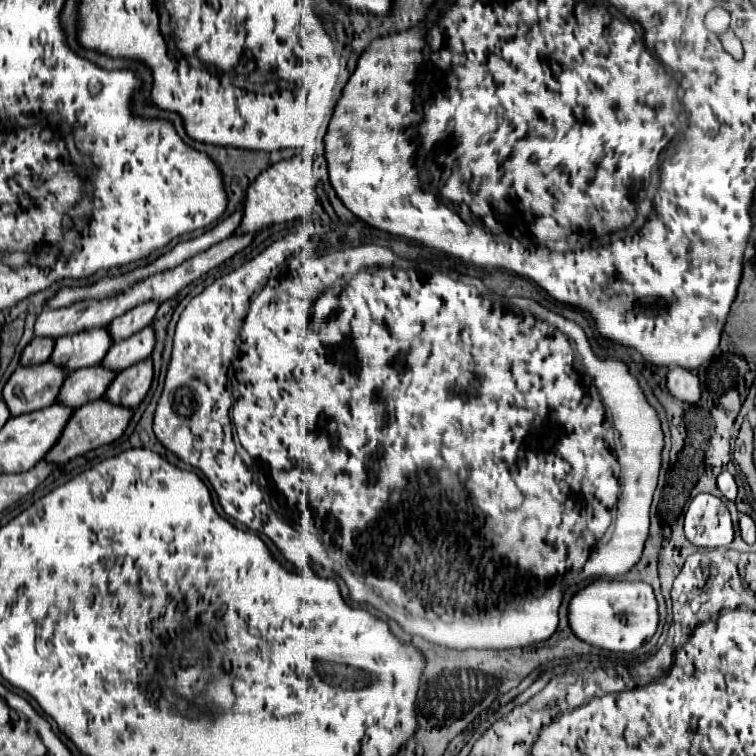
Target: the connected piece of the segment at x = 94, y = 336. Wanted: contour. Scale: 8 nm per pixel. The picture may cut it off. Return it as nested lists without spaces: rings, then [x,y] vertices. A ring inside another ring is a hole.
[[[105,327],[93,331],[81,331],[77,335],[65,335],[55,341],[49,361],[63,369],[75,371],[101,363],[111,347],[111,339]]]

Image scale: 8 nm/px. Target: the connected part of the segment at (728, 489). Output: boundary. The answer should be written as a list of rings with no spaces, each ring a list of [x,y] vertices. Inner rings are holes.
[[[723,471],[723,473],[717,477],[717,487],[719,487],[719,491],[723,493],[725,499],[735,501],[735,497],[737,497],[737,485],[735,485],[735,479],[733,479],[731,473]]]

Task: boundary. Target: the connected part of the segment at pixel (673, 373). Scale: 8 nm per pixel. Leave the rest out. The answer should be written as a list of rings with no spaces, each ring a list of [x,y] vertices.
[[[673,367],[669,373],[667,373],[667,389],[673,397],[693,405],[699,401],[701,397],[701,383],[699,379],[689,373],[687,369],[683,367]]]

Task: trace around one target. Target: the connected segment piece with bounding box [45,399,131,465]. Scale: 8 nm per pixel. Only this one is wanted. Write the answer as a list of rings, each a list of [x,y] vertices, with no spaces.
[[[97,399],[93,403],[87,403],[85,407],[79,407],[77,411],[73,411],[73,415],[69,417],[69,423],[65,423],[65,431],[61,433],[61,441],[55,443],[49,449],[49,455],[45,455],[45,461],[63,465],[63,463],[71,461],[77,455],[83,455],[83,453],[87,453],[87,451],[91,451],[91,449],[95,449],[99,445],[111,443],[111,441],[115,441],[117,437],[123,435],[123,431],[129,425],[129,419],[131,419],[129,409],[113,407],[105,399]]]

